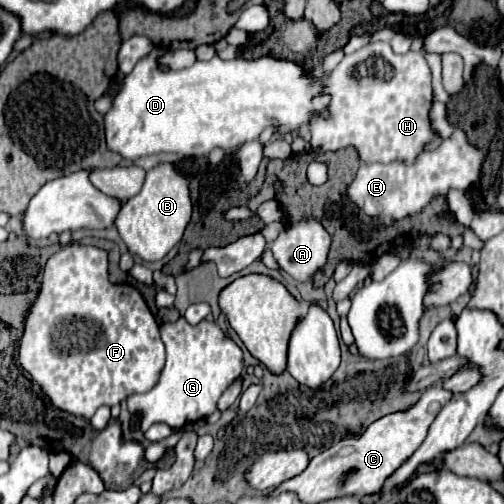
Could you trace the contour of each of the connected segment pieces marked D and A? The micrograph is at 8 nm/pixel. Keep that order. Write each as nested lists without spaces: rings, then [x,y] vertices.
[[[152,51],[138,61],[132,73],[126,75],[120,91],[112,97],[112,109],[104,113],[106,147],[128,161],[136,161],[138,157],[152,153],[178,153],[182,157],[196,157],[208,155],[214,147],[234,151],[240,145],[258,139],[262,129],[268,125],[278,125],[280,133],[292,133],[298,125],[308,125],[308,117],[312,113],[326,113],[328,97],[320,93],[322,79],[314,79],[292,61],[274,57],[260,57],[256,61],[236,57],[232,61],[224,61],[214,55],[210,61],[196,61],[192,67],[180,71],[162,71],[156,65],[156,57],[158,51]]]
[[[304,219],[300,223],[296,223],[294,227],[292,225],[286,227],[272,243],[272,253],[274,253],[274,259],[280,265],[280,269],[286,271],[292,279],[296,279],[300,283],[310,281],[314,277],[314,273],[326,265],[328,249],[330,249],[330,235],[316,219]]]

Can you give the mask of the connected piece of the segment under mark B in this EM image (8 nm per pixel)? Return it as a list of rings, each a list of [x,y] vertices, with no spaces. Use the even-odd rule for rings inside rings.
[[[164,163],[156,169],[150,169],[142,191],[122,205],[122,211],[116,219],[116,229],[132,255],[138,255],[144,261],[158,261],[180,243],[190,215],[192,201],[188,180],[173,165]]]

